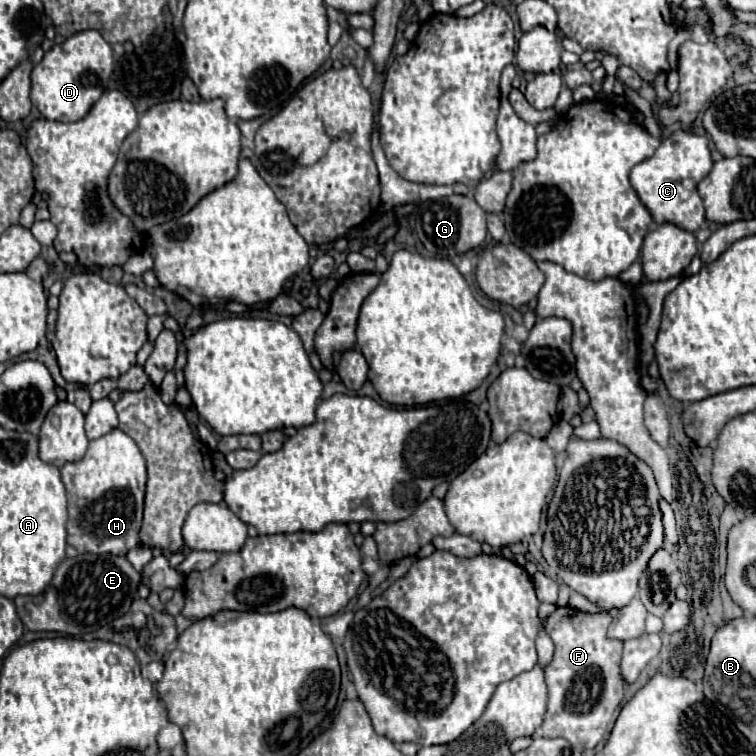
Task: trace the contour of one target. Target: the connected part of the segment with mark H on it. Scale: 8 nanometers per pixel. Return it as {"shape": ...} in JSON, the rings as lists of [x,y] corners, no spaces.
{"shape":[[[114,429],[108,435],[90,441],[86,455],[80,461],[66,463],[62,469],[62,483],[68,493],[68,545],[78,553],[110,553],[126,555],[130,549],[140,545],[140,523],[146,489],[146,459],[132,437],[124,431]]]}

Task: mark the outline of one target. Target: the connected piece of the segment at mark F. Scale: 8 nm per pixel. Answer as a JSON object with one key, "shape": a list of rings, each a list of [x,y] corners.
{"shape":[[[558,607],[544,623],[548,635],[552,637],[556,649],[552,661],[546,665],[546,685],[548,685],[548,711],[542,723],[542,733],[544,737],[564,737],[566,741],[592,749],[596,747],[604,733],[606,727],[620,705],[624,697],[624,681],[620,675],[620,655],[622,655],[622,643],[612,641],[606,637],[606,629],[610,625],[612,617],[608,613],[582,613],[572,607]]]}

